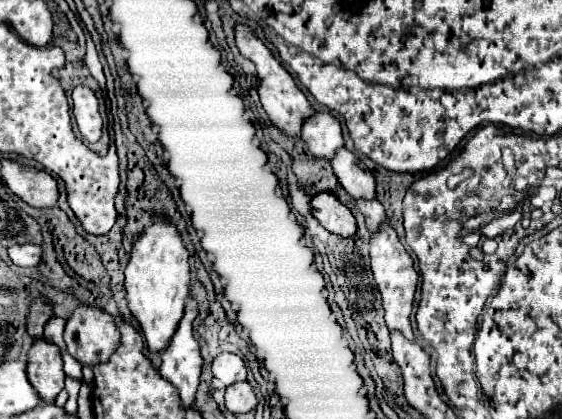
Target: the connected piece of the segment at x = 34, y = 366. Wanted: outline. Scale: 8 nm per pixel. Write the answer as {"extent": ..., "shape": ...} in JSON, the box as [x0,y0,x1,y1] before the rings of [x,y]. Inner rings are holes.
{"extent":[28,341,64,403],"shape":[[[36,341],[28,351],[28,381],[38,391],[40,399],[46,403],[54,403],[56,395],[64,389],[64,371],[62,357],[58,349],[46,345],[46,341]]]}

